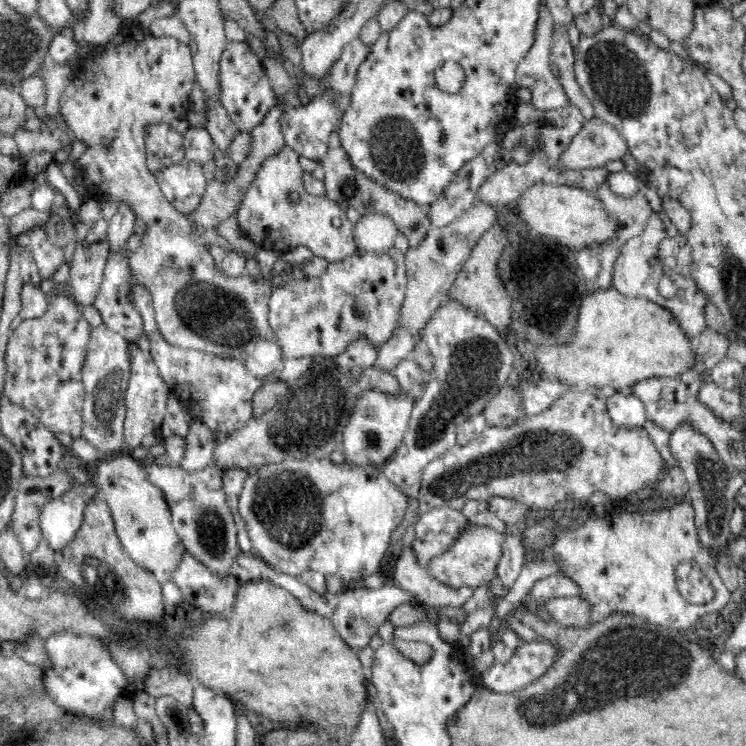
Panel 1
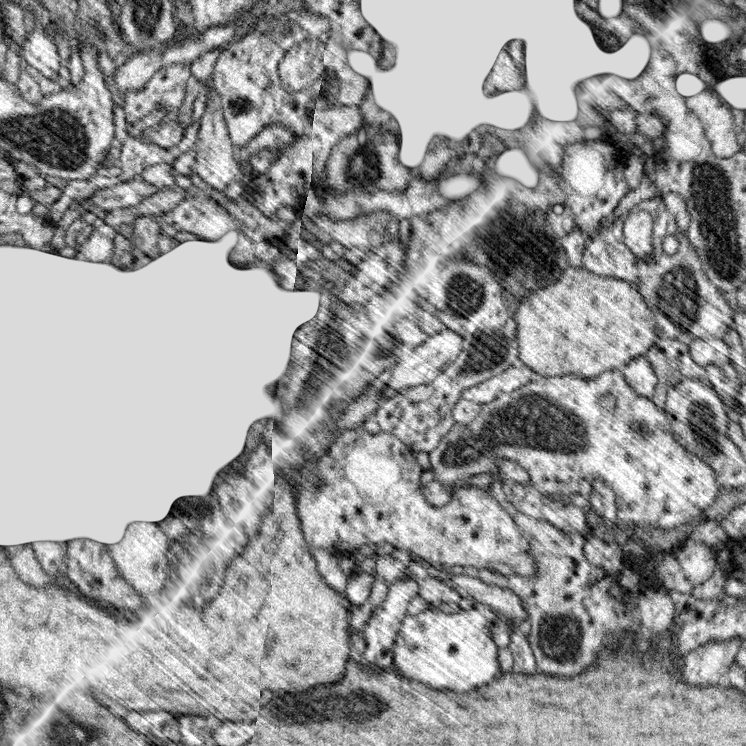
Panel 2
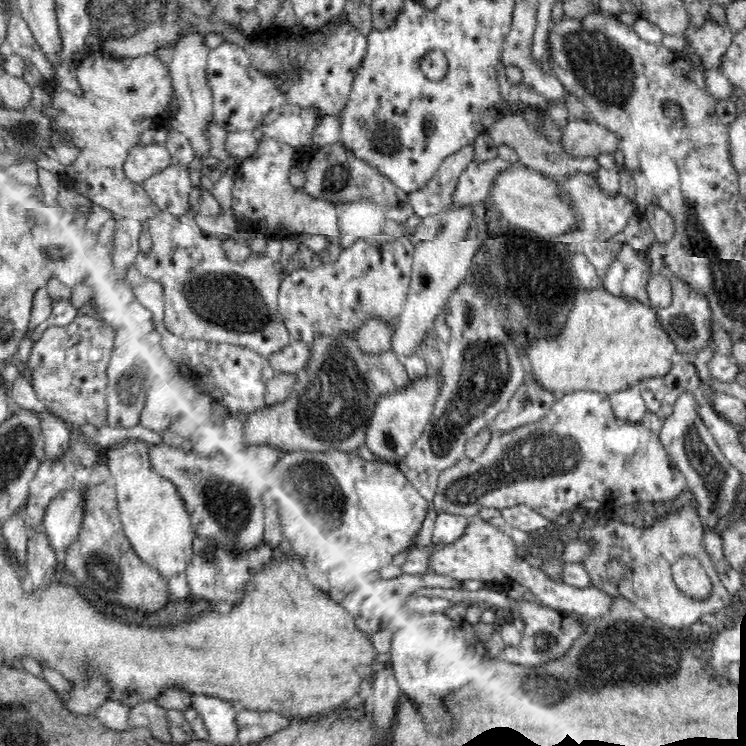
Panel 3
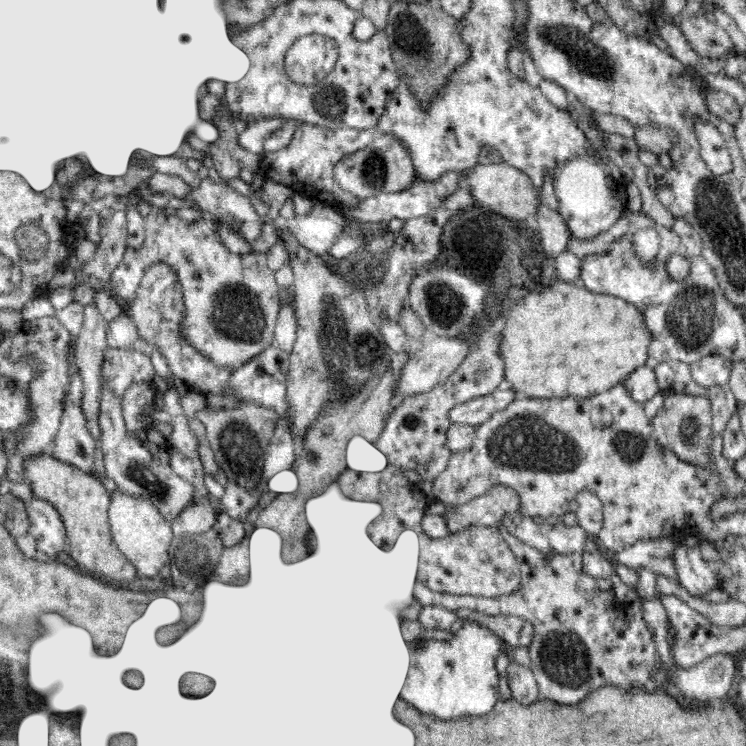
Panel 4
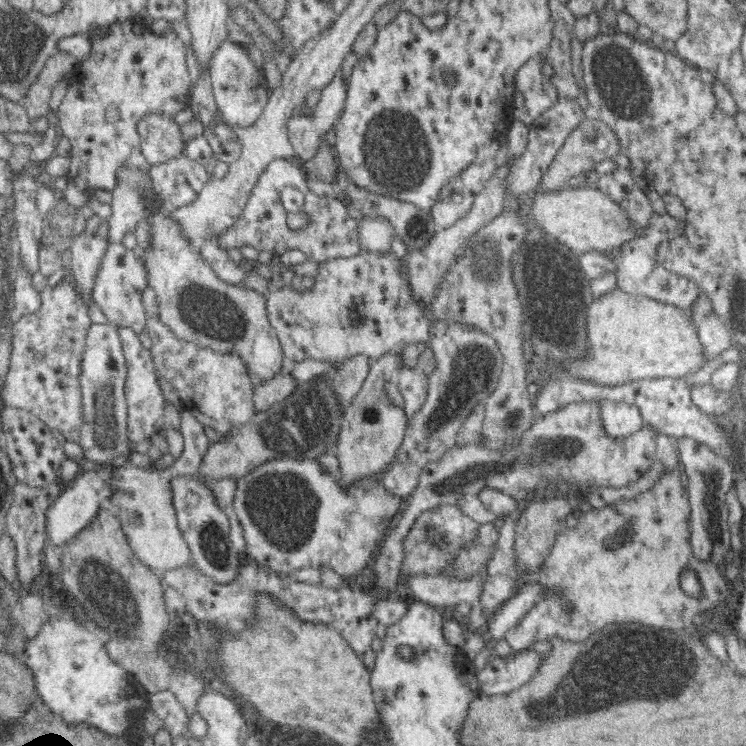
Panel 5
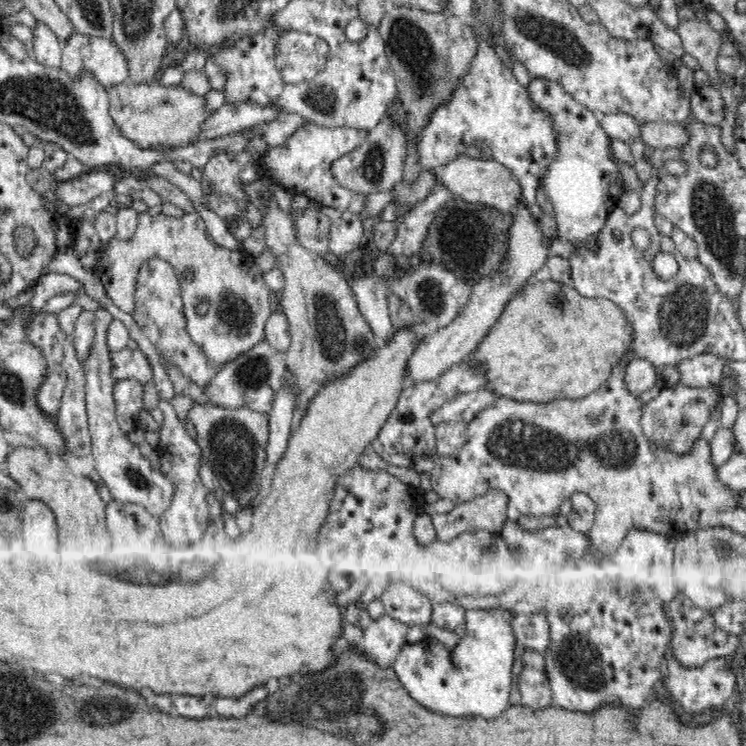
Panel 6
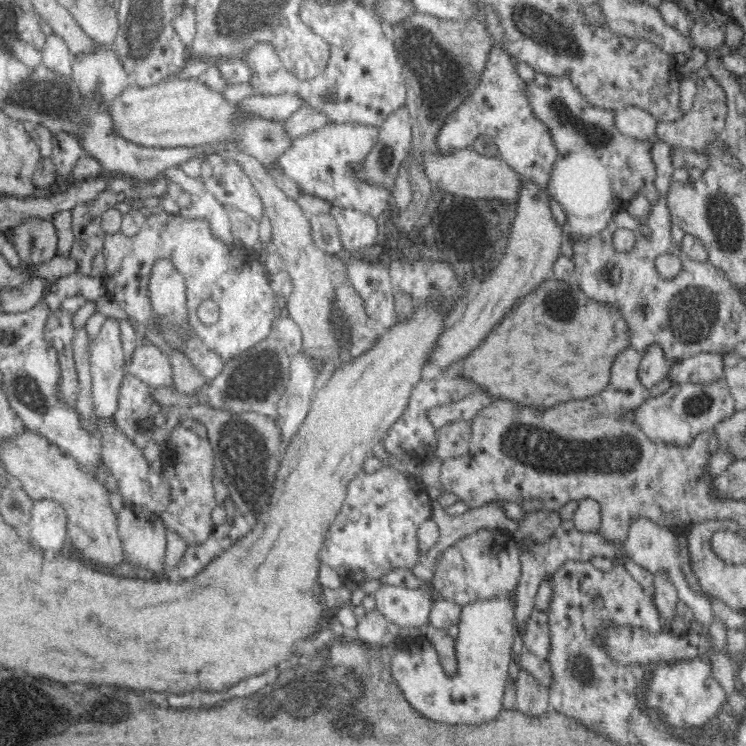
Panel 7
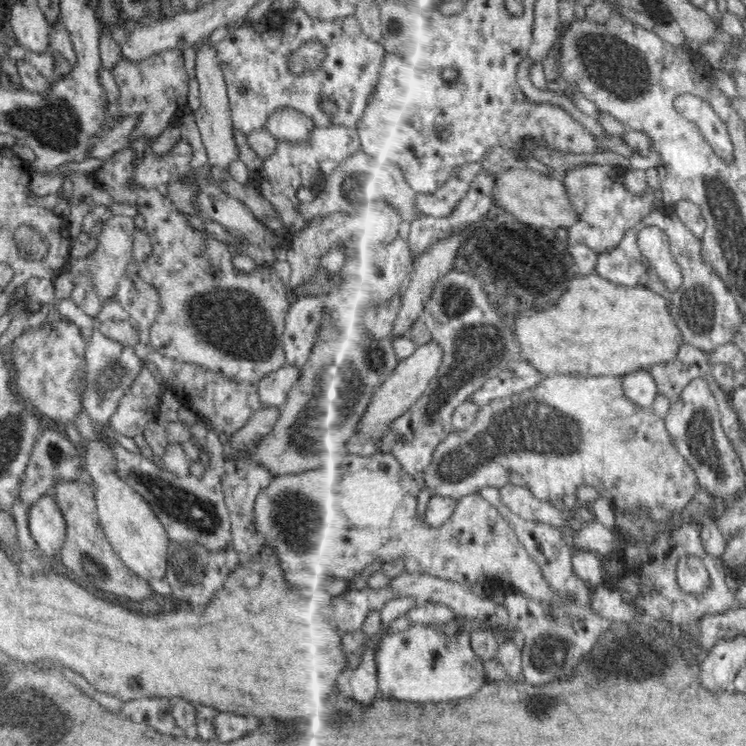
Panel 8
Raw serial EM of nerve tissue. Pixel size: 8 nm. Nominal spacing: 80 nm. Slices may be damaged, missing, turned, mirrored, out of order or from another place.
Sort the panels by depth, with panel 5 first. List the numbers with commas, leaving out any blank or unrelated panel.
5, 1, 3, 8, 2, 4, 6, 7

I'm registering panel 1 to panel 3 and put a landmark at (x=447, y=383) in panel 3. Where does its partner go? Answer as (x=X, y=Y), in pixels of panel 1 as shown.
(x=437, y=375)

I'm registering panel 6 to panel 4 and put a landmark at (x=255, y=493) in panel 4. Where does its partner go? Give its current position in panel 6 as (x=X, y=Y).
(x=248, y=493)

